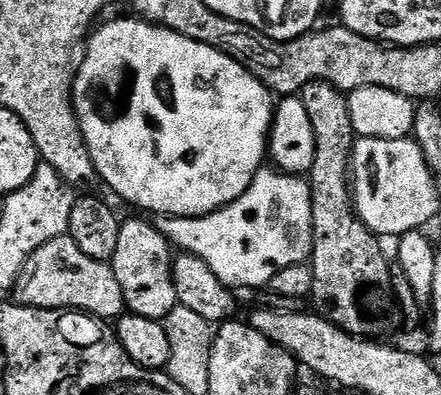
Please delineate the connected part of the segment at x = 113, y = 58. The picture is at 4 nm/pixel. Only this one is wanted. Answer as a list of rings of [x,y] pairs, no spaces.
[[[131,19],[112,20],[104,25],[101,23],[89,35],[84,61],[81,62],[80,72],[76,76],[74,85],[76,116],[80,120],[84,140],[88,143],[96,175],[101,181],[104,179],[126,203],[133,204],[136,208],[145,208],[156,216],[209,216],[212,212],[219,212],[227,204],[233,204],[252,185],[257,172],[261,171],[263,164],[260,163],[266,160],[274,121],[273,93],[268,91],[268,87],[261,80],[254,78],[250,70],[246,70],[234,58],[214,50],[214,46],[194,42],[169,28],[158,28],[147,20]]]

